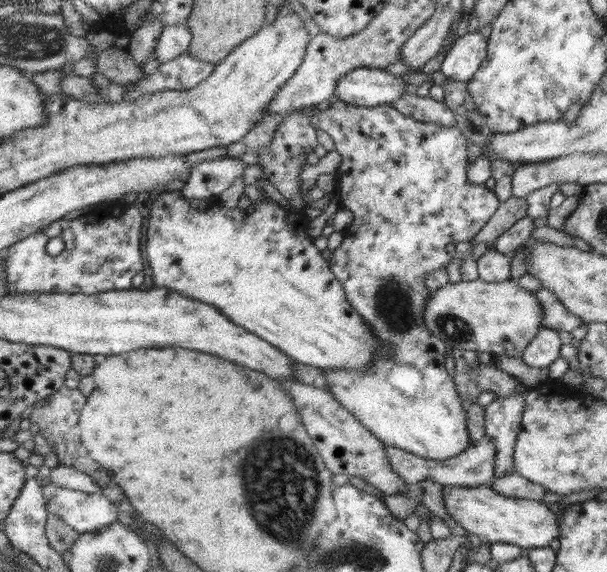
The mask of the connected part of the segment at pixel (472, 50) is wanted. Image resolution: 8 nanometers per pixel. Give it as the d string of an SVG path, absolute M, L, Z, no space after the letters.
M478 31L465 33L446 52L439 66L440 72L445 78L466 83L486 56L486 46L487 41Z

